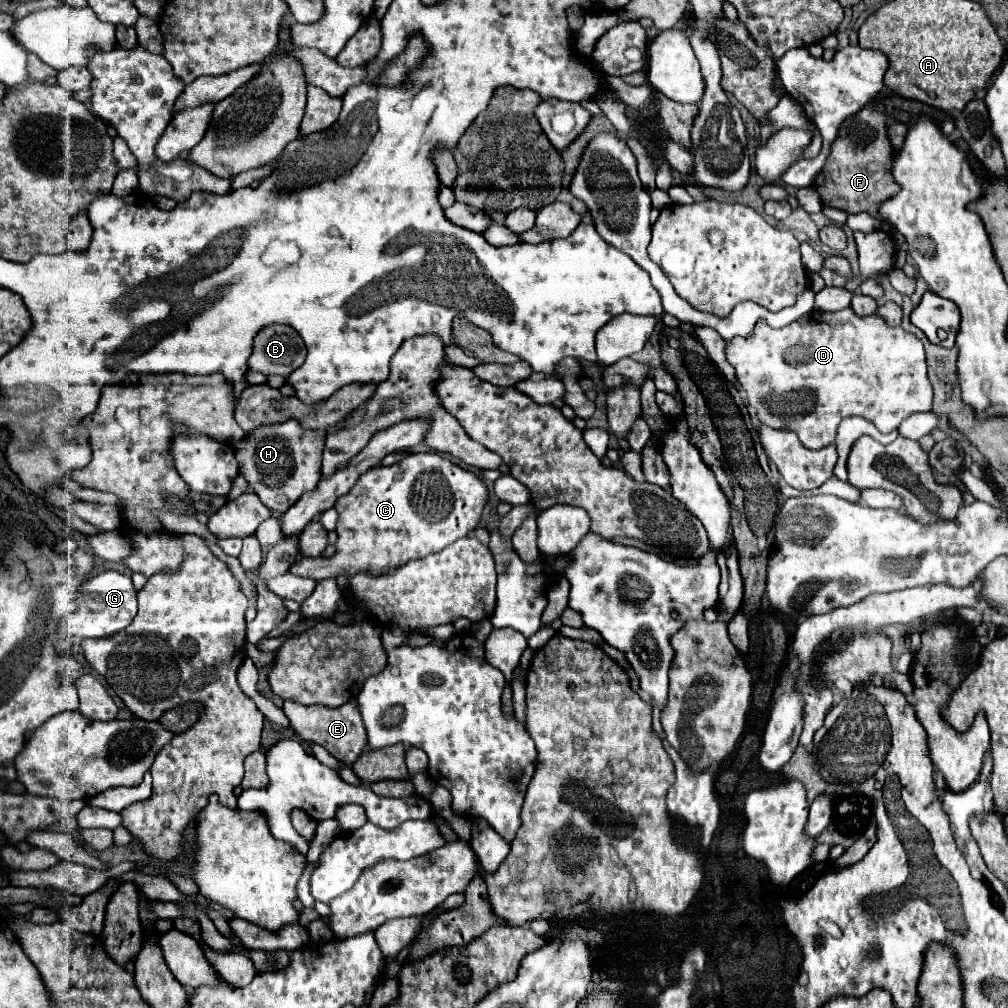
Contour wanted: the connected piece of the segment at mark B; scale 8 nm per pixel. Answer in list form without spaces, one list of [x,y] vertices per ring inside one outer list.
[[[273,324],[255,336],[249,368],[265,376],[289,376],[305,362],[305,356],[307,350],[301,336],[291,326]]]

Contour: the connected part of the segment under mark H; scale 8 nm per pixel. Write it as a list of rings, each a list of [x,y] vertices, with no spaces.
[[[297,420],[257,428],[235,446],[239,470],[247,476],[249,488],[267,508],[285,514],[301,498],[303,492],[317,488],[321,480],[321,452],[325,436],[325,430],[305,430]]]

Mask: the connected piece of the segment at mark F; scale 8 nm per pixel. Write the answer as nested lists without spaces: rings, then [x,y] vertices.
[[[865,106],[861,108],[861,112],[855,112],[853,116],[843,120],[837,132],[837,140],[833,142],[833,148],[829,152],[829,160],[825,160],[825,168],[817,174],[815,190],[823,206],[841,208],[849,214],[867,212],[879,218],[877,206],[899,190],[891,176],[891,164],[893,148],[889,146],[885,120],[879,112]]]

